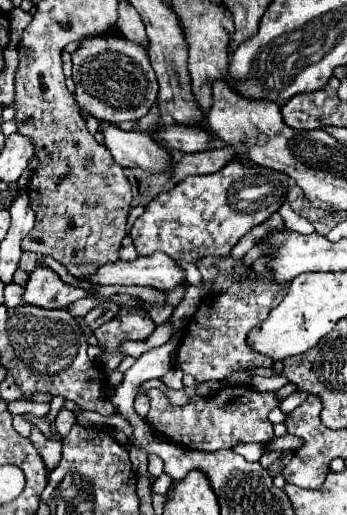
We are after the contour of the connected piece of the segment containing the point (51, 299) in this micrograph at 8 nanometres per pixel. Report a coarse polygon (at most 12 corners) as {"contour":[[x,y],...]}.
{"contour":[[39,262],[29,274],[23,302],[67,308],[85,290],[65,284]]}

